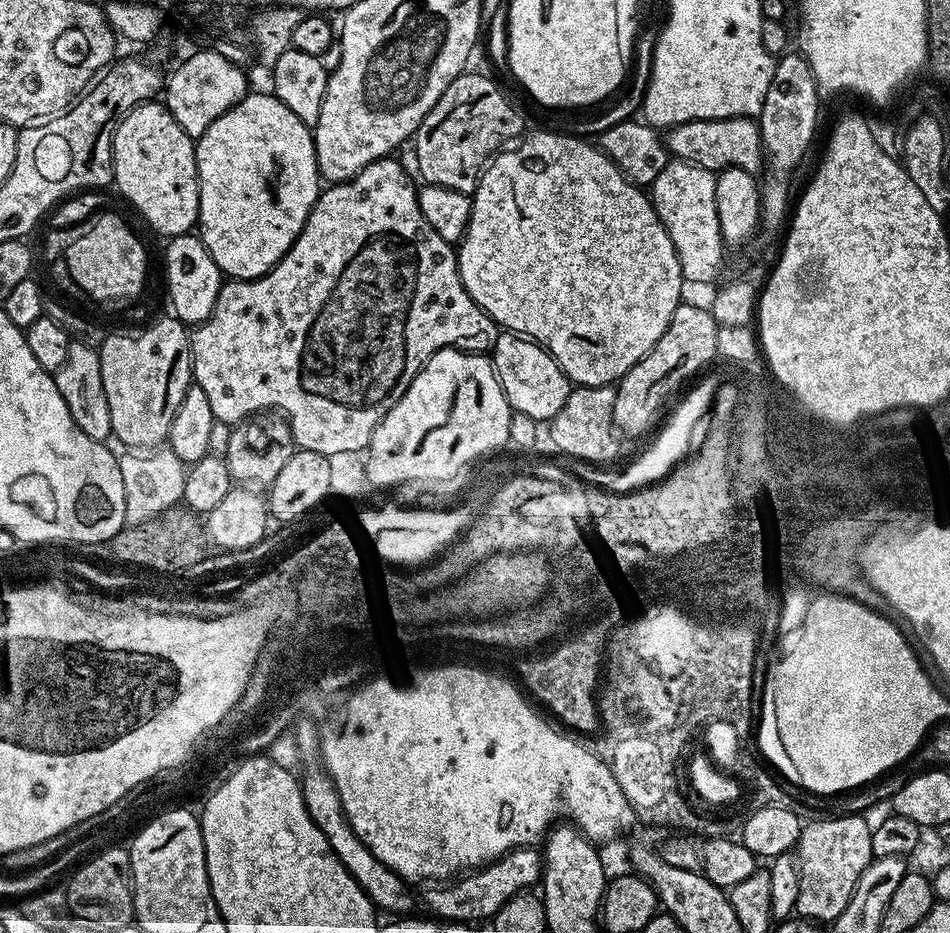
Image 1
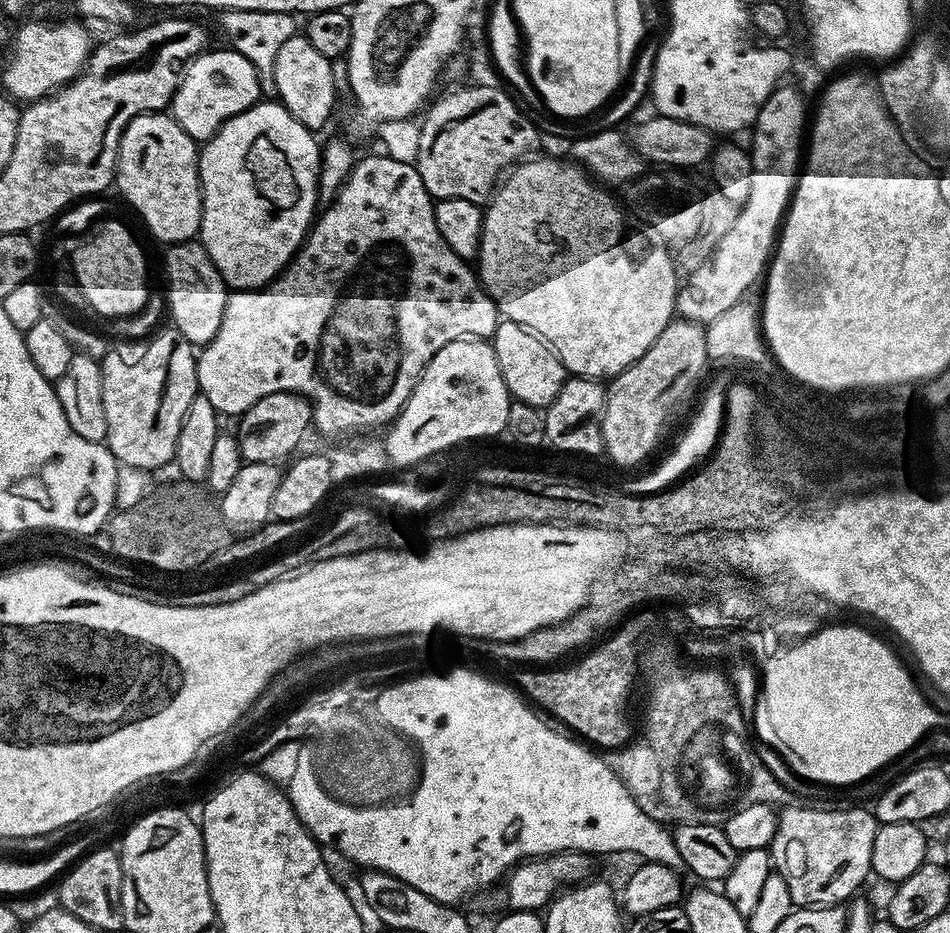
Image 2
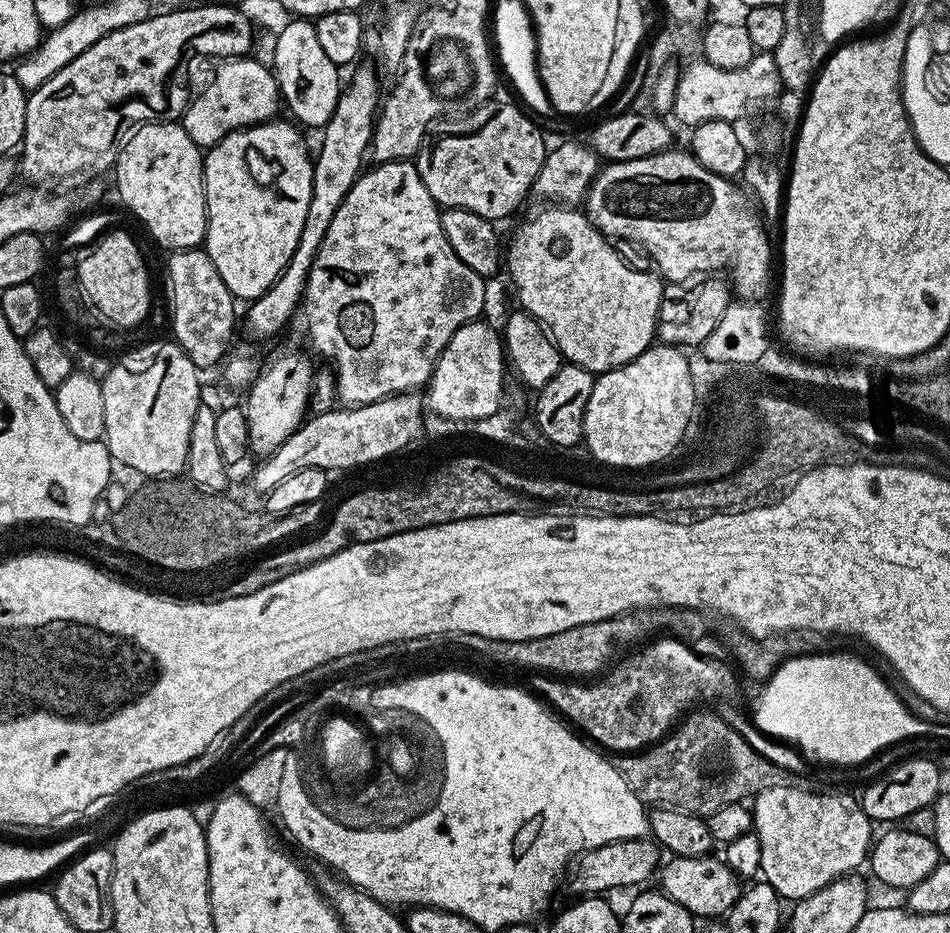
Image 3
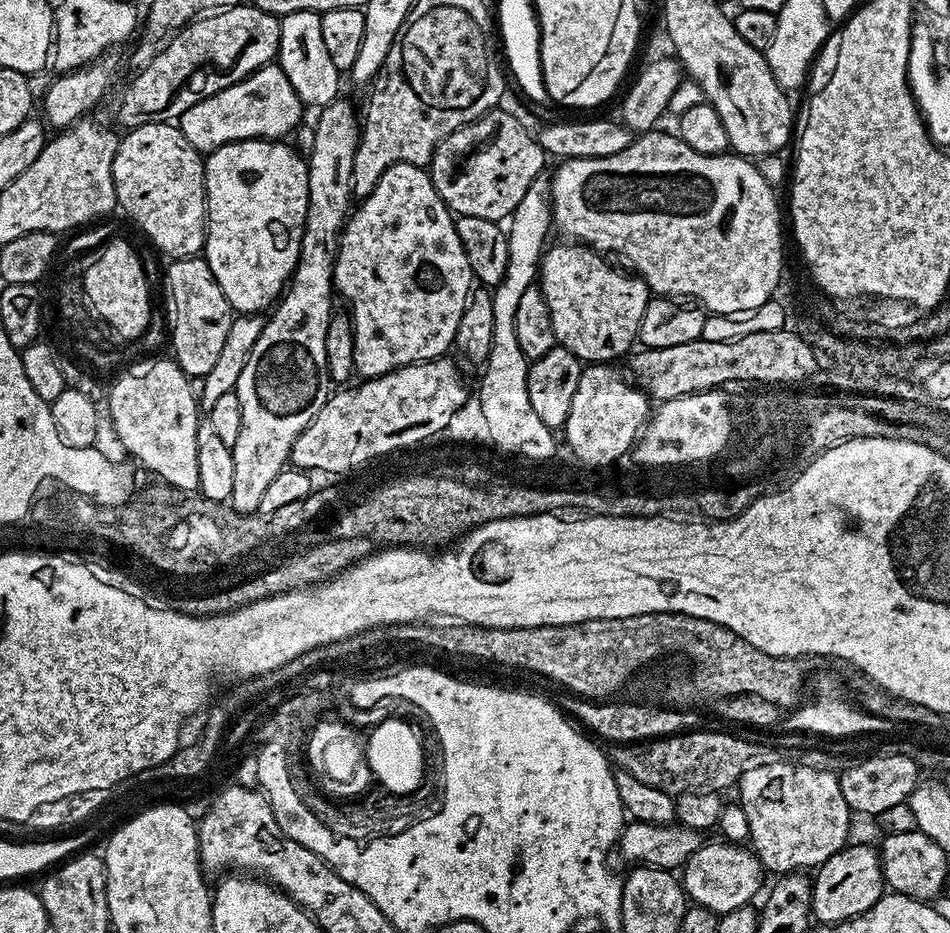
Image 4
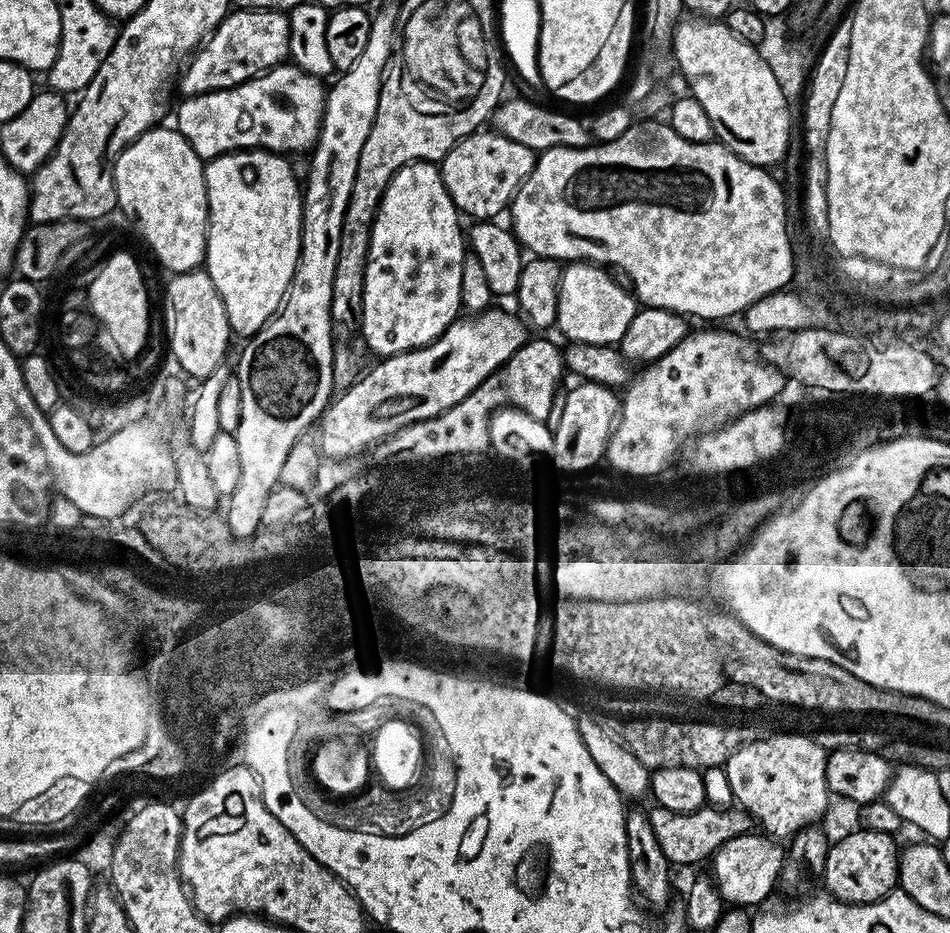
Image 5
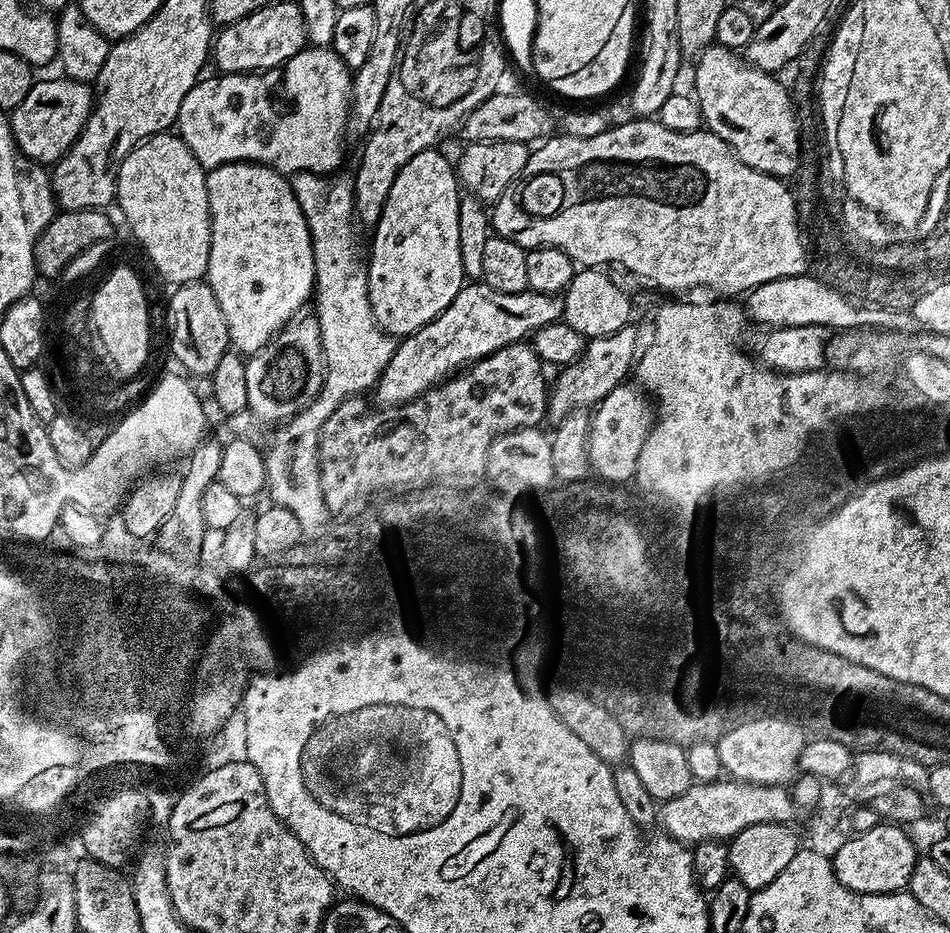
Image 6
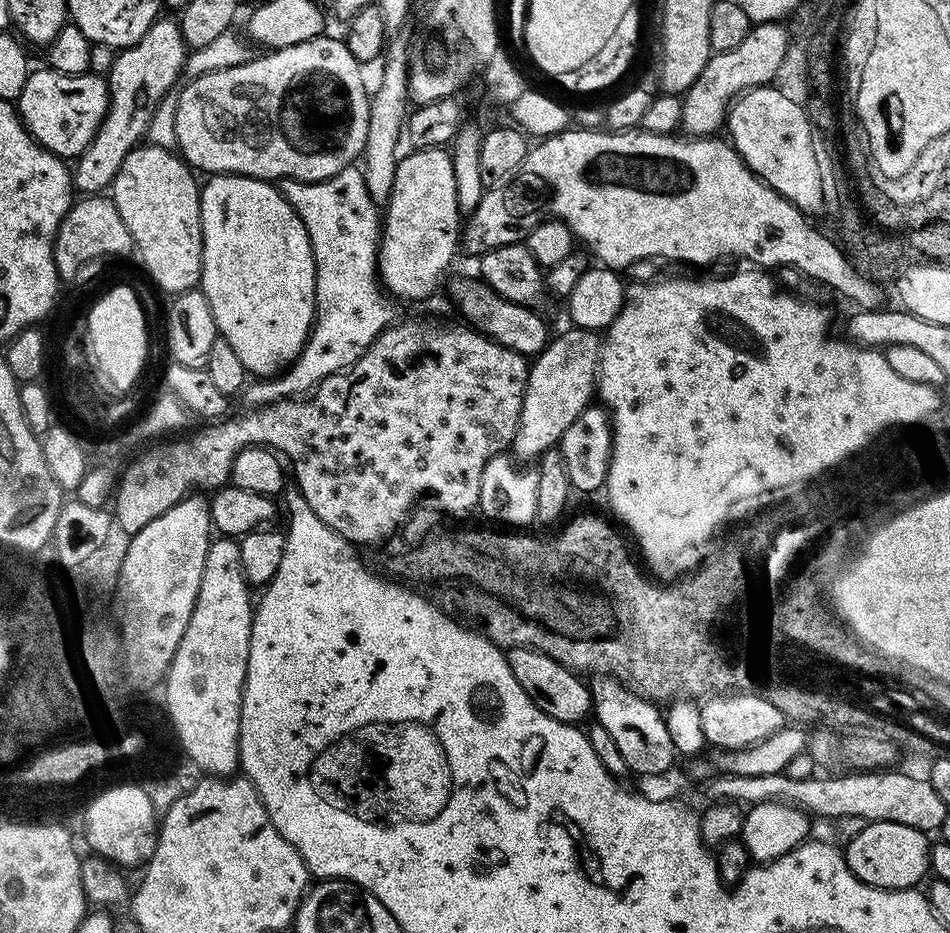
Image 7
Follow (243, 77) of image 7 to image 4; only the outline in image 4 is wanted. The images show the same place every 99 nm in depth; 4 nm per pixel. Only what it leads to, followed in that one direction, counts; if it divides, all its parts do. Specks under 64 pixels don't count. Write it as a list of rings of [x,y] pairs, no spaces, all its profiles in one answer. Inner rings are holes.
[[[273,62],[221,92],[197,100],[180,115],[178,127],[190,146],[207,154],[234,140],[280,140],[295,130],[303,112],[305,105],[300,103],[294,86],[290,86],[290,78],[286,78],[279,63]]]

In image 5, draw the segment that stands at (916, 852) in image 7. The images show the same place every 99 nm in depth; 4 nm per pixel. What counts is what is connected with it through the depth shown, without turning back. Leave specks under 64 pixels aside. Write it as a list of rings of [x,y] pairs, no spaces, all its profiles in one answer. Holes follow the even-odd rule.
[[[865,827],[835,841],[826,854],[822,875],[823,891],[844,904],[873,904],[883,896],[888,896],[897,887],[900,879],[900,852],[896,848],[896,842],[896,836],[878,834]]]

